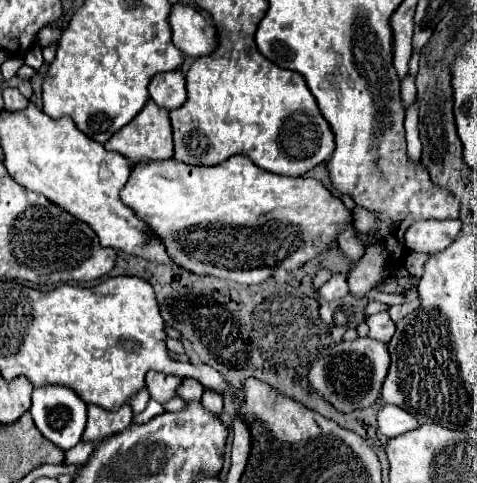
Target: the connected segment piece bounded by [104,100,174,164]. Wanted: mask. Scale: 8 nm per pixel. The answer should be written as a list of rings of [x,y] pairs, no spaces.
[[[152,100],[142,108],[142,112],[138,112],[138,116],[126,124],[120,132],[116,132],[116,136],[112,136],[112,140],[108,140],[104,144],[106,150],[114,150],[120,152],[122,156],[126,156],[132,164],[140,164],[140,162],[154,162],[154,160],[170,160],[172,158],[172,130],[170,130],[170,120],[168,120],[168,110],[158,108]]]

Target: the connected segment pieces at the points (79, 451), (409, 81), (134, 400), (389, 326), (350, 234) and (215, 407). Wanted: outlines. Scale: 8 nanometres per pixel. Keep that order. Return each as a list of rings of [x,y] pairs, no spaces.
[[[88,442],[76,444],[74,448],[64,452],[64,466],[68,466],[68,464],[76,464],[76,466],[84,464],[88,460],[88,456],[92,454],[92,450],[94,450],[94,444],[88,444]]]
[[[406,76],[402,80],[402,102],[404,102],[404,110],[408,110],[412,106],[412,102],[416,100],[416,86],[414,86],[414,78],[412,76]]]
[[[140,390],[138,394],[134,394],[132,398],[130,398],[130,408],[134,410],[134,414],[140,414],[144,408],[146,408],[146,404],[148,404],[148,400],[150,400],[150,394],[146,392],[146,390]]]
[[[378,312],[378,314],[368,316],[366,324],[368,324],[368,328],[370,328],[368,336],[370,336],[370,338],[376,338],[376,340],[382,340],[382,342],[388,342],[388,340],[392,338],[392,334],[394,334],[394,328],[396,328],[396,326],[392,324],[388,312]]]
[[[353,226],[346,228],[338,236],[337,244],[349,260],[357,260],[364,254],[363,244],[357,237],[356,230]]]
[[[204,392],[202,396],[202,406],[212,412],[212,414],[218,414],[222,412],[222,396],[216,394],[216,392]]]

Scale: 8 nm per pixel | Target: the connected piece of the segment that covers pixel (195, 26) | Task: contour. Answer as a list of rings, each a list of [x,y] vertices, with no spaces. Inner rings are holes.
[[[174,4],[170,12],[172,42],[186,56],[208,56],[218,46],[218,30],[210,26],[206,18],[192,6]]]

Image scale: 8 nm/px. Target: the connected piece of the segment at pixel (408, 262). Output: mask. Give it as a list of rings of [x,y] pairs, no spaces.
[[[410,253],[404,260],[404,266],[412,275],[422,276],[424,273],[424,266],[429,255],[425,253]]]

